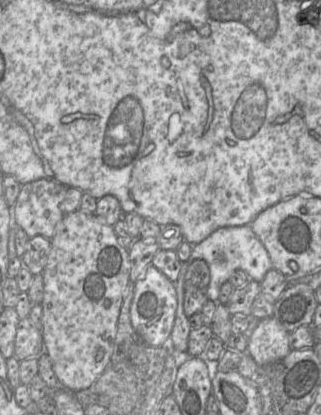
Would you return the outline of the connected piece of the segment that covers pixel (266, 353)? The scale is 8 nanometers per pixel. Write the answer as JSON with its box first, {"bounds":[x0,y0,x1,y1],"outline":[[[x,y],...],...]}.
{"bounds":[245,318,291,365],"outline":[[[276,318],[261,319],[248,340],[245,353],[259,365],[282,360],[291,351],[289,335],[290,333]]]}

